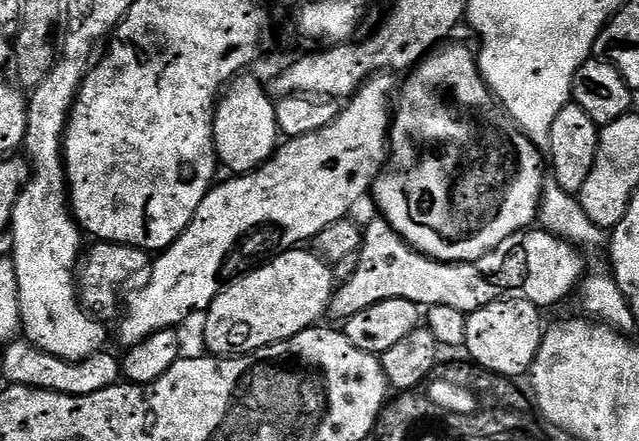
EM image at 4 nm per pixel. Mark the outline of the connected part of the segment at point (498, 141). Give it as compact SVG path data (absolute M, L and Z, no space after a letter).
M443 43L433 51L426 54L418 62L416 68L409 74L406 82L401 82L400 92L397 94L398 106L392 109L392 124L390 125L390 136L388 138L389 148L392 150L392 160L388 168L381 175L375 177L372 186L372 198L378 204L381 216L393 229L402 236L411 247L418 253L423 253L426 257L431 257L434 261L475 261L484 255L491 253L504 239L508 239L513 233L521 233L523 229L531 228L539 220L540 206L544 192L544 180L542 181L542 165L544 169L544 157L538 154L538 149L533 140L525 133L515 132L515 137L502 126L502 121L498 118L500 105L490 86L486 84L482 73L478 69L478 58L475 50L469 49L466 45L450 45Z

